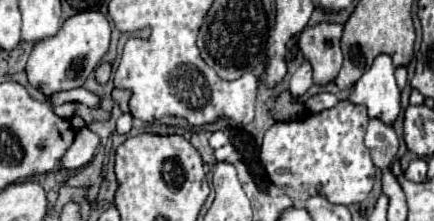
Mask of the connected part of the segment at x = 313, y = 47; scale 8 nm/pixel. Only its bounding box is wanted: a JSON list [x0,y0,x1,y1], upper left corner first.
[299,23,343,87]

